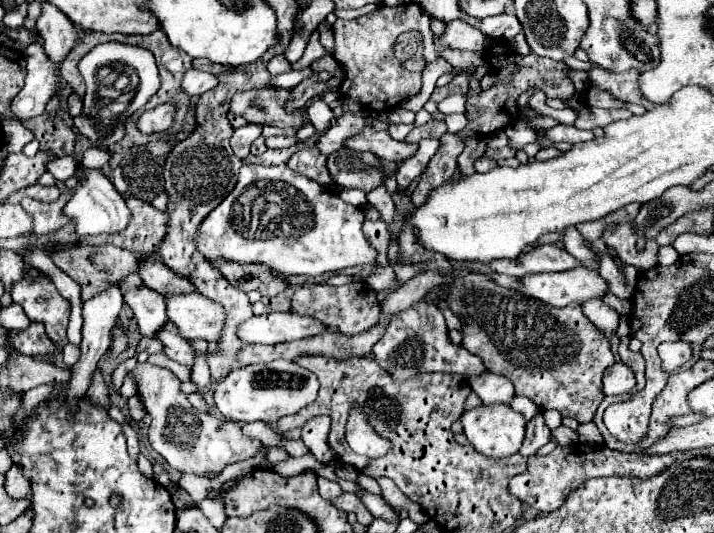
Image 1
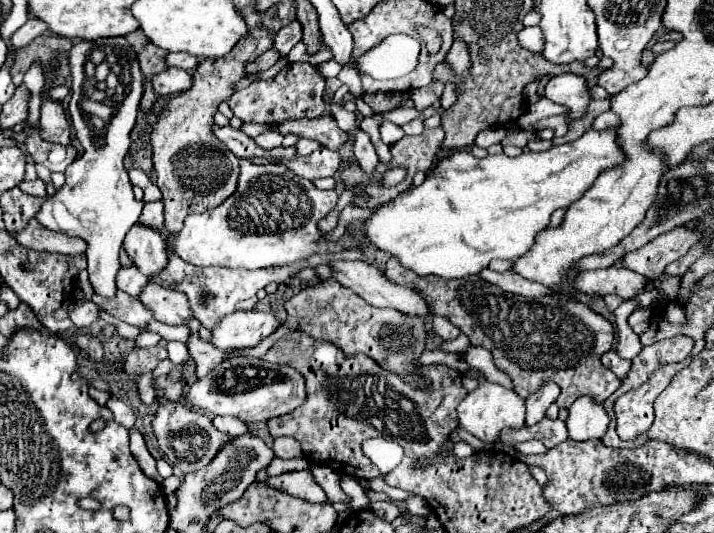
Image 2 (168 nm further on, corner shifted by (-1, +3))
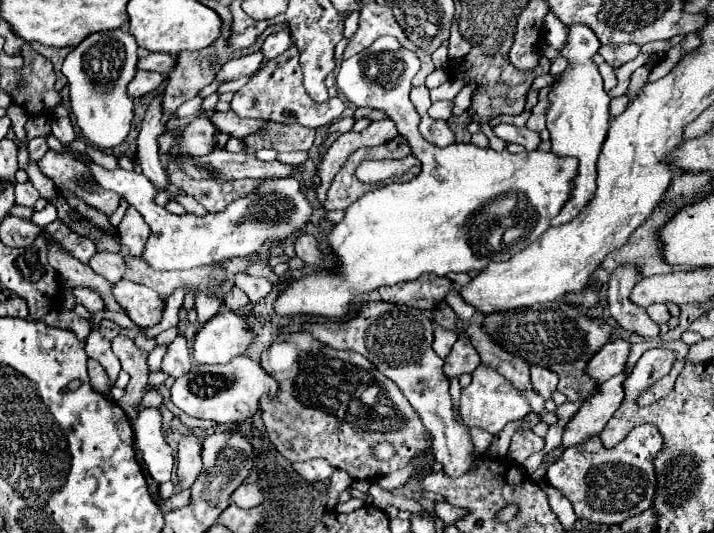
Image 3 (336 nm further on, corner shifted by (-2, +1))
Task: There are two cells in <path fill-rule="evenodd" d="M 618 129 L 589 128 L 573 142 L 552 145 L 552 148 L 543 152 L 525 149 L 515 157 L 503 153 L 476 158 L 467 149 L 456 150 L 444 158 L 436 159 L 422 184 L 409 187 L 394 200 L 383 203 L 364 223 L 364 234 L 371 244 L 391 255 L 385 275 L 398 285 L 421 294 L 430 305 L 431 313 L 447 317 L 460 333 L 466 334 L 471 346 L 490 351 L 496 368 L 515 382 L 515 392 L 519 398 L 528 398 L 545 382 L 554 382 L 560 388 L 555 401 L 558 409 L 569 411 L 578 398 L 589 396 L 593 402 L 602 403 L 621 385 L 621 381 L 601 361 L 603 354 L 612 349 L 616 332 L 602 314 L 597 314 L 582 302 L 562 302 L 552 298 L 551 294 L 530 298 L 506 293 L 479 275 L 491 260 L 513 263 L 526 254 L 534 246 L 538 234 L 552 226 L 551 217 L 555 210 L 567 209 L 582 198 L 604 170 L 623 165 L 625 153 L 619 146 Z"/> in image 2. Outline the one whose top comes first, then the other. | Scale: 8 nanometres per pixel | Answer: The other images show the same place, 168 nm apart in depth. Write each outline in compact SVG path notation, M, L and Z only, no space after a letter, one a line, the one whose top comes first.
M589 128L573 142L552 145L552 148L543 152L525 149L515 157L503 153L476 158L467 149L456 150L444 158L436 159L435 165L418 187L409 187L394 200L383 203L366 219L364 234L375 248L397 257L402 267L423 277L435 275L446 281L463 279L479 274L491 260L513 263L534 246L540 232L552 226L551 217L555 210L567 209L582 198L604 170L623 165L625 153L619 146L618 129Z
M390 257L384 273L398 285L412 288L421 294L427 305L430 305L431 313L447 317L460 333L466 334L471 346L490 351L496 368L508 374L515 382L515 392L519 398L528 398L545 382L554 382L560 388L560 394L555 401L558 409L569 411L572 403L578 398L589 396L593 398L593 402L602 403L621 385L621 381L618 381L616 375L604 367L601 361L603 354L612 349L616 329L602 314L597 314L582 302L562 302L552 298L551 294L542 298L530 298L530 296L506 293L483 280L479 274L449 281L435 275L423 277L415 274L413 270L402 267L397 257Z

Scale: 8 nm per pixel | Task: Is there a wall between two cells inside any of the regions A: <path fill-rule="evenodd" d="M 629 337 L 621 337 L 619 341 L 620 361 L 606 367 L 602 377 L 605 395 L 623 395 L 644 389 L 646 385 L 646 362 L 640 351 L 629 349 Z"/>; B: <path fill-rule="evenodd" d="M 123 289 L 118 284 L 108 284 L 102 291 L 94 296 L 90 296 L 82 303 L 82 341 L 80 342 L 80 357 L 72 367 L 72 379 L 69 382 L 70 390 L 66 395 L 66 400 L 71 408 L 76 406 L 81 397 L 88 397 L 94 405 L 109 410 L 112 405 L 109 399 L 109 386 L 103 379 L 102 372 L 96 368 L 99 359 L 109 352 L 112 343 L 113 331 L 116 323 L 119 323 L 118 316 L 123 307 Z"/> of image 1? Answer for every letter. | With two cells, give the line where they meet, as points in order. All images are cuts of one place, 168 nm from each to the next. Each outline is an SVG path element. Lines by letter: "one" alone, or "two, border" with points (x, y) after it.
A: two, border (620, 361), (632, 371), (635, 377), (633, 391)
B: two, border (96, 368), (90, 375), (89, 384), (85, 392), (86, 396)

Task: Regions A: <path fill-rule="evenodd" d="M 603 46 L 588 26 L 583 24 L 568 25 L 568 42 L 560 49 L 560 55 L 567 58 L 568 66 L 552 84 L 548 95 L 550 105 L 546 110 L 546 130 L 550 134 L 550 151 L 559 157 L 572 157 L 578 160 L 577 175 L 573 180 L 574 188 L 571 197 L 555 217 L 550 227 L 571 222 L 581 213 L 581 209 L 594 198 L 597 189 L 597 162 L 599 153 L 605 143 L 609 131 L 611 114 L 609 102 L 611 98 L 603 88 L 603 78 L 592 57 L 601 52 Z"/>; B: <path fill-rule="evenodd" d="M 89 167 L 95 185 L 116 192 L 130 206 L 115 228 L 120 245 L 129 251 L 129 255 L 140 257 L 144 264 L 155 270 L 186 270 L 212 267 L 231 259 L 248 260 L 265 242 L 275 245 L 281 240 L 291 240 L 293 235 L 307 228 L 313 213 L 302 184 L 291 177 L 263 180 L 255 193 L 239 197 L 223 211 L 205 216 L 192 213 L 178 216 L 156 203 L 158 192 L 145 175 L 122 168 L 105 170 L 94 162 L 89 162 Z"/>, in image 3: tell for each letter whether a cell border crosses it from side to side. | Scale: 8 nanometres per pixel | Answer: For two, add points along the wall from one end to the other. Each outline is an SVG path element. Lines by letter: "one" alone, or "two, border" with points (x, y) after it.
A: one
B: two, border (130, 207), (132, 206), (138, 212), (147, 224), (150, 232), (140, 257)

